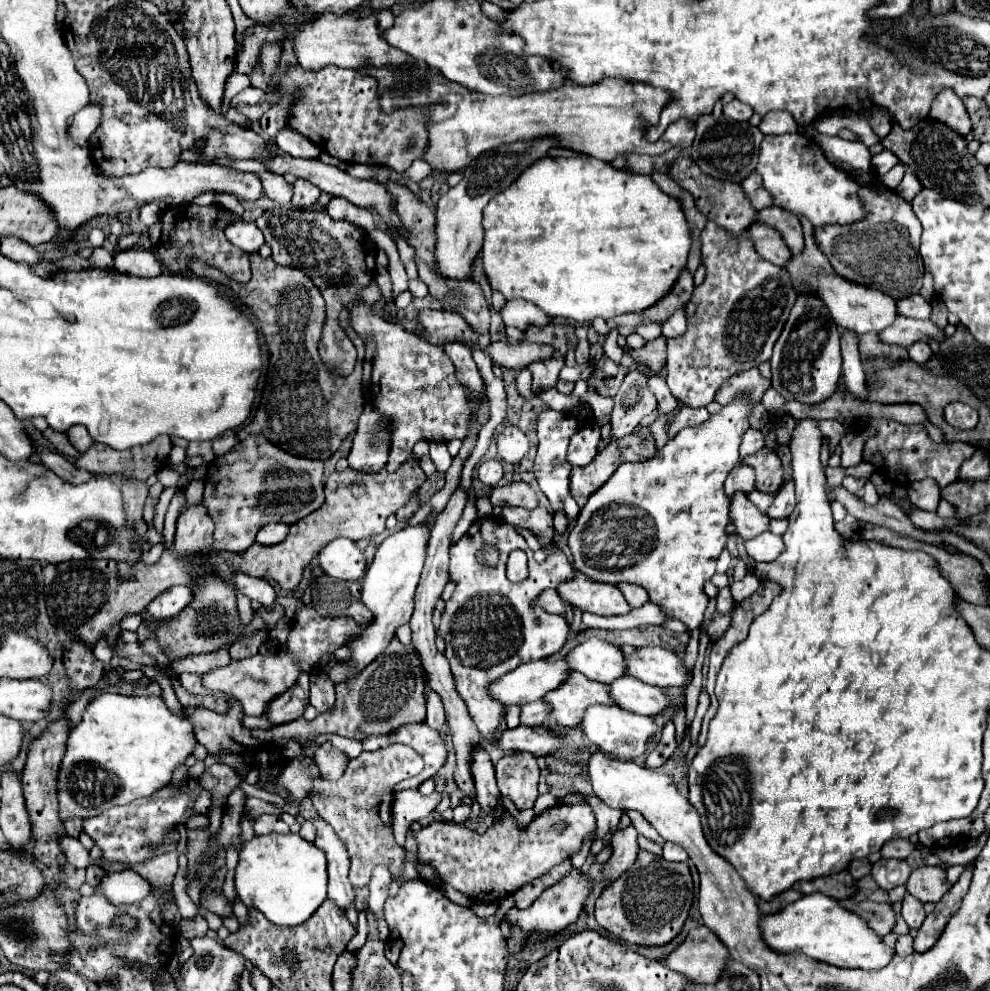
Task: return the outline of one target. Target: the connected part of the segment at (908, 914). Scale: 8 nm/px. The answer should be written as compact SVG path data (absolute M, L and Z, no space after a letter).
M908 894L904 898L904 904L902 904L902 918L910 926L910 930L918 930L920 924L924 922L924 918L926 918L926 912L922 908L922 902L918 898L914 898L914 896Z

